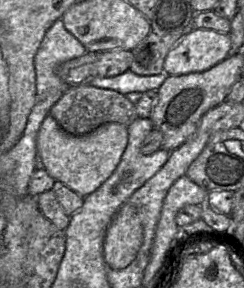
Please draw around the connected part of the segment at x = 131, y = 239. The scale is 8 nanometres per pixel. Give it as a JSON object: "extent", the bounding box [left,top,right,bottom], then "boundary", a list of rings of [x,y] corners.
{"extent":[103,203,143,270],"boundary":[[[124,203],[108,225],[103,240],[103,259],[114,270],[126,268],[143,242],[143,227],[136,208]]]}

